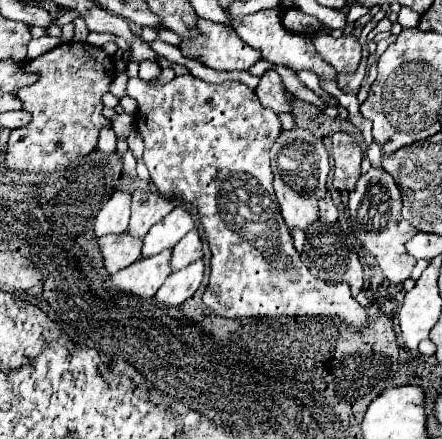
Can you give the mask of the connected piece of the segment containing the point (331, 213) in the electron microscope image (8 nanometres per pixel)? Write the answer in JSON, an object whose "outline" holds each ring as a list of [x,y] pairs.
{"outline":[[[327,191],[327,195],[319,201],[319,215],[325,223],[335,223],[337,221],[337,207],[331,199],[331,193]]]}

